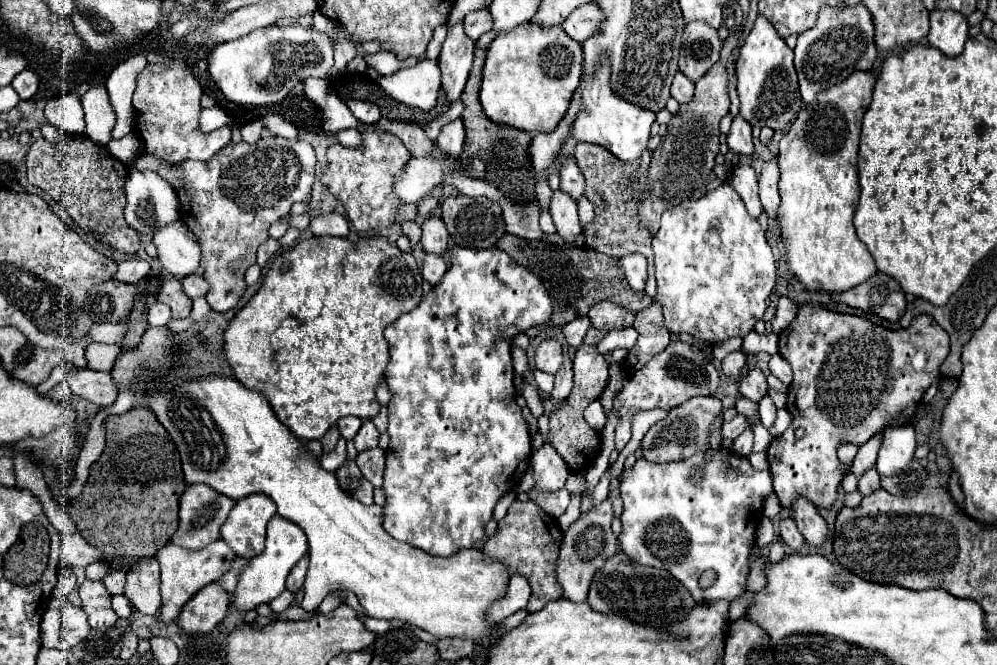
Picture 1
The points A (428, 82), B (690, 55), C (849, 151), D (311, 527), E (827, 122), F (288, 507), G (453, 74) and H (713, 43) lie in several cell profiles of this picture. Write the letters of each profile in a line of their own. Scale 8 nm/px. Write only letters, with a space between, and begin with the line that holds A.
A
B H
C E
D F
G

